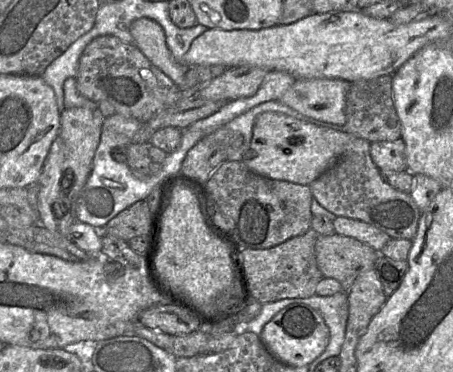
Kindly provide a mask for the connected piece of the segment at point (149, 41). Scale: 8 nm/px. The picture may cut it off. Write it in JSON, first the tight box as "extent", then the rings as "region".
{"extent":[130,18,186,88],"region":[[[149,18],[135,20],[130,26],[134,45],[149,61],[166,74],[179,88],[184,88],[186,66],[170,52],[161,25]]]}

